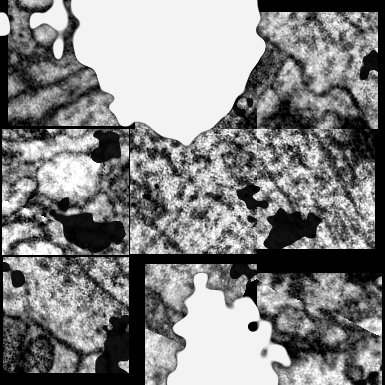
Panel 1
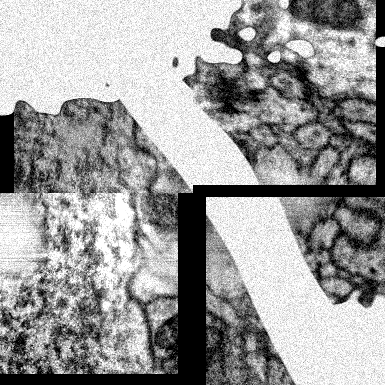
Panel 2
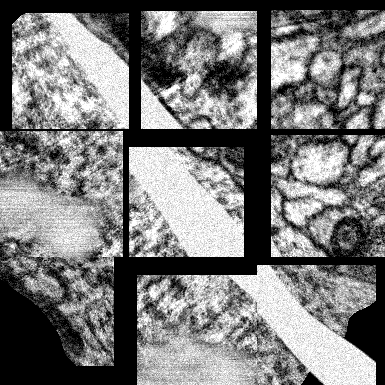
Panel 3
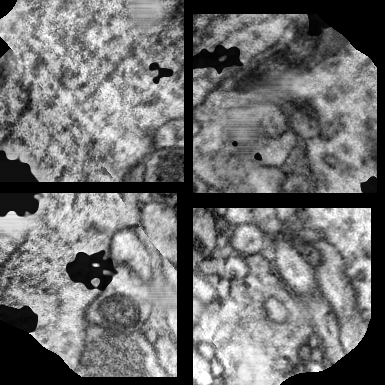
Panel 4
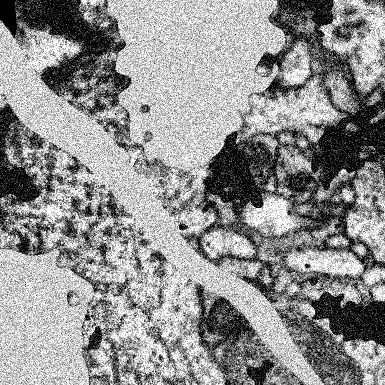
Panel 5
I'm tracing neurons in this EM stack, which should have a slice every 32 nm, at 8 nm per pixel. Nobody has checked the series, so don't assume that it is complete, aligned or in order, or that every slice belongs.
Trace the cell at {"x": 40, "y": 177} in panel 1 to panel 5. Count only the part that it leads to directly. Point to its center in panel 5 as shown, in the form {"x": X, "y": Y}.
{"x": 268, "y": 213}

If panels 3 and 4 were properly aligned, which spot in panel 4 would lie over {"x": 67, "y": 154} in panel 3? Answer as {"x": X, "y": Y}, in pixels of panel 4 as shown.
{"x": 175, "y": 26}

